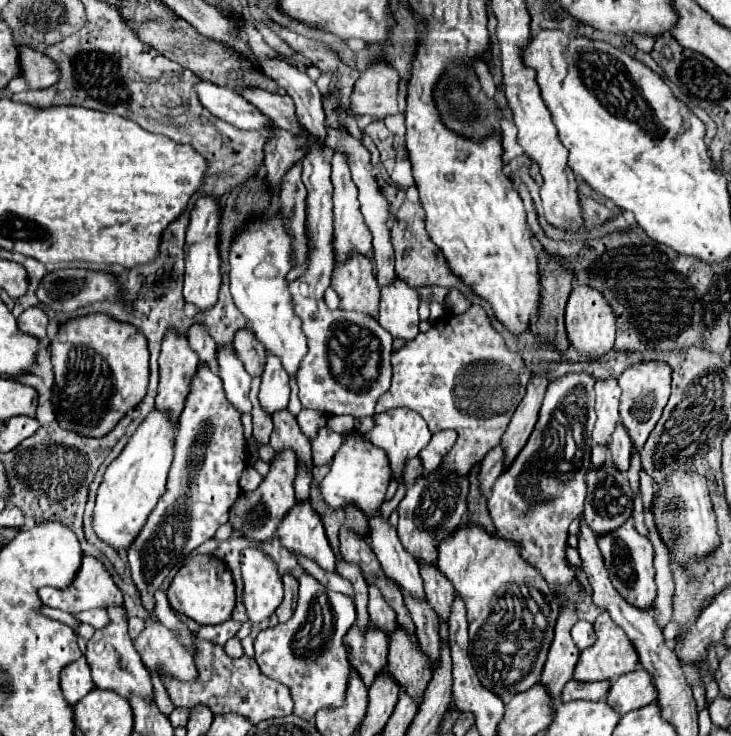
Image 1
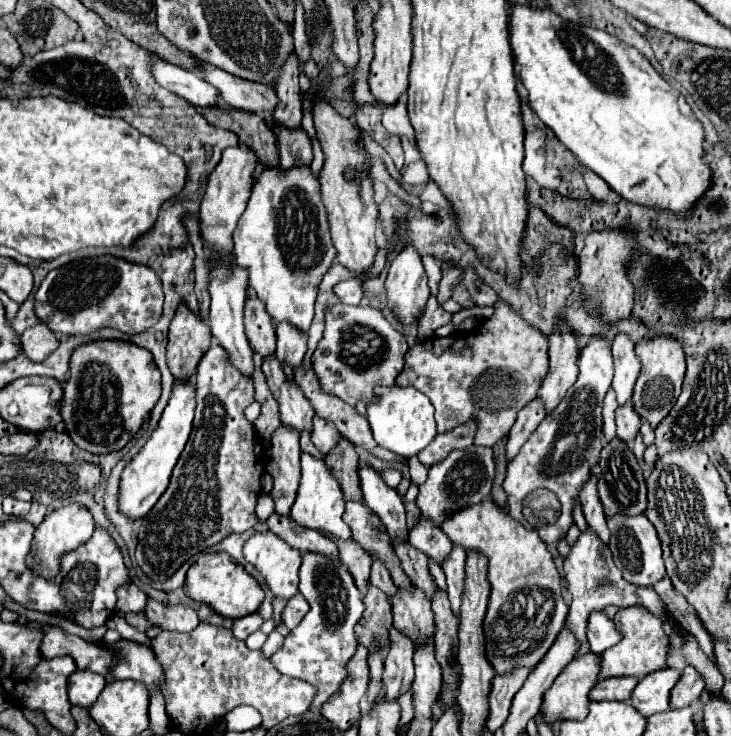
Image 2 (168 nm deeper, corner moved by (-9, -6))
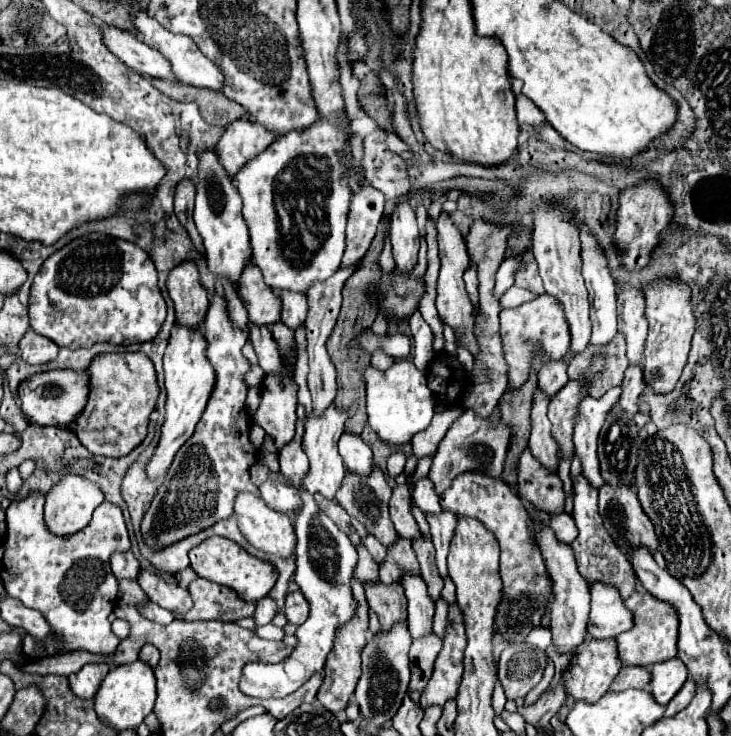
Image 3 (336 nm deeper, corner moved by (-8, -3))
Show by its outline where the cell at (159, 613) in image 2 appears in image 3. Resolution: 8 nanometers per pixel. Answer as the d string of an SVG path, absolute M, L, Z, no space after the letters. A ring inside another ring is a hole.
M140 567L138 583L146 591L148 599L158 603L164 609L186 613L192 607L192 599L188 595L188 591L184 587L180 587L176 581L166 581Z

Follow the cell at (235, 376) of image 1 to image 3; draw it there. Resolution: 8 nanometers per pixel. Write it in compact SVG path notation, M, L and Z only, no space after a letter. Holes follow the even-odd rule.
M204 149L198 153L194 223L204 239L204 249L212 273L218 277L230 277L232 283L236 283L244 265L250 261L250 237L246 223L242 221L242 197L238 197L234 179L222 169L214 149Z

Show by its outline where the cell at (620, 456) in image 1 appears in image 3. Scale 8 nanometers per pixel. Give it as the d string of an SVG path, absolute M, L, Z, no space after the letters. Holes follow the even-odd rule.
M628 365L626 369L626 377L622 381L622 397L620 397L620 405L632 415L638 411L638 397L644 389L644 373L642 373L642 365Z

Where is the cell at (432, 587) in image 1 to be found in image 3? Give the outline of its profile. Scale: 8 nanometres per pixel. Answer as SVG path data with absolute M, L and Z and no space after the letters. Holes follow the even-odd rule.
M424 475L416 481L416 489L414 489L412 499L418 503L418 507L424 513L440 513L440 497L438 497L434 483L430 481L428 475Z

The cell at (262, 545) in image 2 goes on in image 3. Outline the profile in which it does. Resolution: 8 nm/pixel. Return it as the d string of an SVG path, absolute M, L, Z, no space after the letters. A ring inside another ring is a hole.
M238 493L234 517L242 535L260 551L290 557L294 553L296 535L292 521L282 511L268 507L260 495Z

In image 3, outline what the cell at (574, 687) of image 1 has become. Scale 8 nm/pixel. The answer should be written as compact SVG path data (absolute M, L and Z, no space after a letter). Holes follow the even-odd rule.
M624 667L616 681L612 683L614 691L624 691L624 689L648 689L650 685L650 669L646 667Z

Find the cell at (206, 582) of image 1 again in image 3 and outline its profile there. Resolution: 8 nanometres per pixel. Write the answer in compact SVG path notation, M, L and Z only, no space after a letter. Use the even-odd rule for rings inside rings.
M208 537L206 541L202 541L200 545L190 549L190 567L204 579L210 579L214 583L232 587L244 601L260 601L262 597L266 597L270 593L270 589L274 587L276 579L278 579L278 571L268 563L262 561L250 553L246 553L238 543L234 543L232 539L226 537Z

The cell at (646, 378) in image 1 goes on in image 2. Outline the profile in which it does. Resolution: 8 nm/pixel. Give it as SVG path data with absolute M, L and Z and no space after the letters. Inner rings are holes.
M661 336L653 340L641 340L635 346L635 354L641 362L641 372L633 390L633 408L641 416L641 420L649 422L651 428L657 428L659 422L671 412L675 400L679 398L683 376L685 376L685 356L681 344L671 336Z

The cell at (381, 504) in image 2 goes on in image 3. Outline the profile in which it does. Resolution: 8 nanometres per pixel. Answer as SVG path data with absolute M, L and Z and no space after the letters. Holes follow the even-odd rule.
M342 433L340 441L338 441L338 449L340 449L340 455L342 455L342 459L350 471L370 473L372 451L358 435Z

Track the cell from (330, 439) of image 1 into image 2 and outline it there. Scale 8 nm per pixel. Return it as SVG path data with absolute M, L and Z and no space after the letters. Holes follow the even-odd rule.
M313 418L313 434L311 434L311 442L315 444L317 450L321 450L323 454L331 452L331 448L335 448L335 444L339 442L339 432L335 428L335 424L321 420L321 418Z

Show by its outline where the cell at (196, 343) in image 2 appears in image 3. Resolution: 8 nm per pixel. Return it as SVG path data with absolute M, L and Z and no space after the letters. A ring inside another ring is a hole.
M194 261L176 265L166 279L166 289L174 301L176 321L182 325L198 325L210 305L208 293L200 283L200 271Z

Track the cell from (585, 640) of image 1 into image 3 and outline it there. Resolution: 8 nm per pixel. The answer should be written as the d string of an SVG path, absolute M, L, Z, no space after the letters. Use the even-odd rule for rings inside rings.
M602 581L592 583L592 609L588 621L588 633L594 639L608 639L628 631L634 625L632 613L626 609L618 589Z

